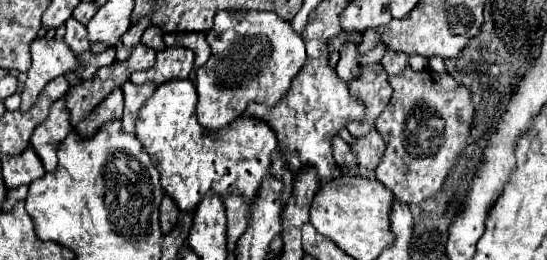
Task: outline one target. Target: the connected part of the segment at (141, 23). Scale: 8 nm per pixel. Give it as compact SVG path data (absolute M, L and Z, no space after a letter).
M143 16L143 18L139 18L139 20L119 38L119 42L115 44L117 60L119 60L119 62L129 56L129 50L133 50L135 44L139 44L141 34L143 34L143 30L145 30L149 24L151 24L151 16Z

